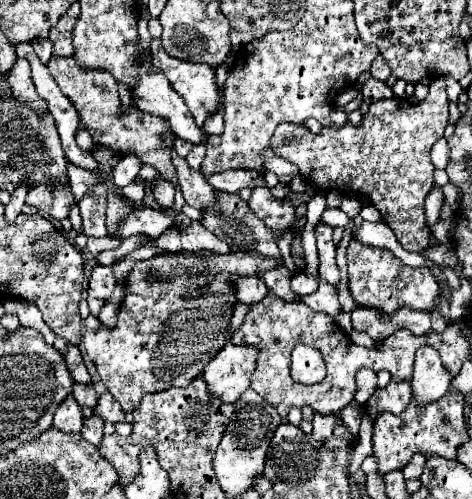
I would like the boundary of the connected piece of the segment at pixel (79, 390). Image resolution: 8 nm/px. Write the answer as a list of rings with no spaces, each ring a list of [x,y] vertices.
[[[74,384],[72,396],[76,398],[76,402],[80,406],[90,406],[90,408],[94,408],[96,400],[98,400],[98,394],[96,394],[92,384]]]

